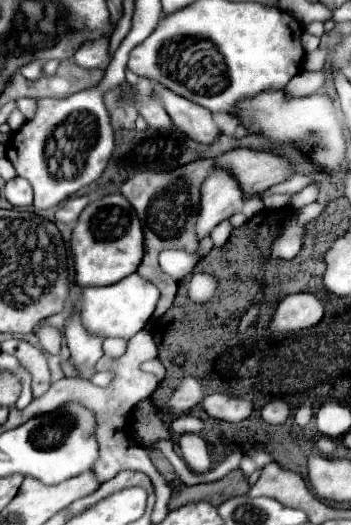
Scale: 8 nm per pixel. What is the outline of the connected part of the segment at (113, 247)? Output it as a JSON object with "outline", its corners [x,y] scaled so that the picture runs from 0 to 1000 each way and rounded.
{"outline":[[[293,373],[231,404],[202,446],[202,484],[219,545],[311,545],[390,514],[407,491],[407,438],[356,373]]]}

